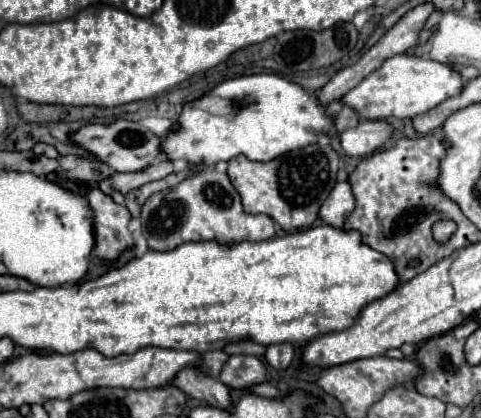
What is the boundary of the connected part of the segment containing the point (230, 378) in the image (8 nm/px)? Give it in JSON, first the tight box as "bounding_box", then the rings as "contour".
{"bounding_box":[219,355,265,389],"contour":[[[233,355],[225,363],[219,379],[231,389],[243,389],[247,385],[261,383],[265,381],[265,363],[251,355]]]}

